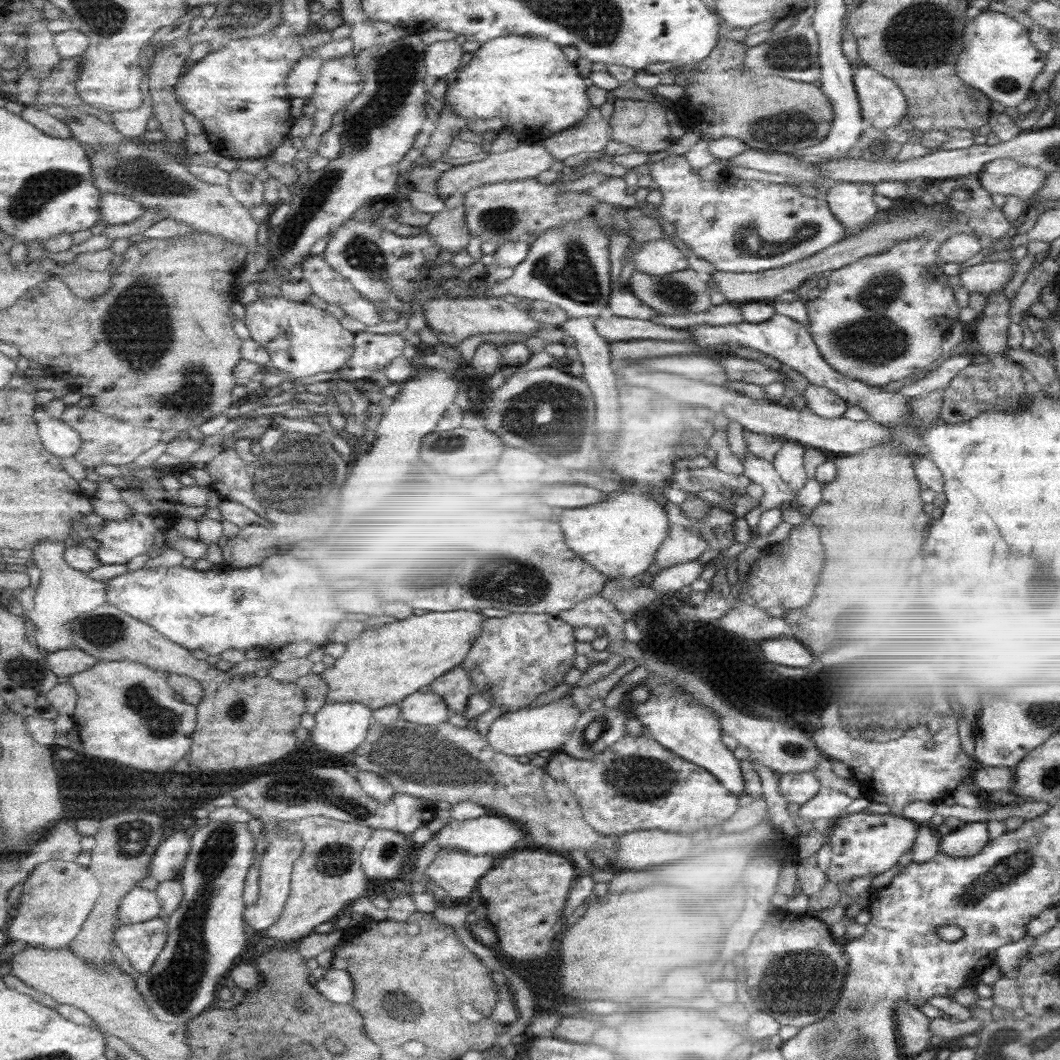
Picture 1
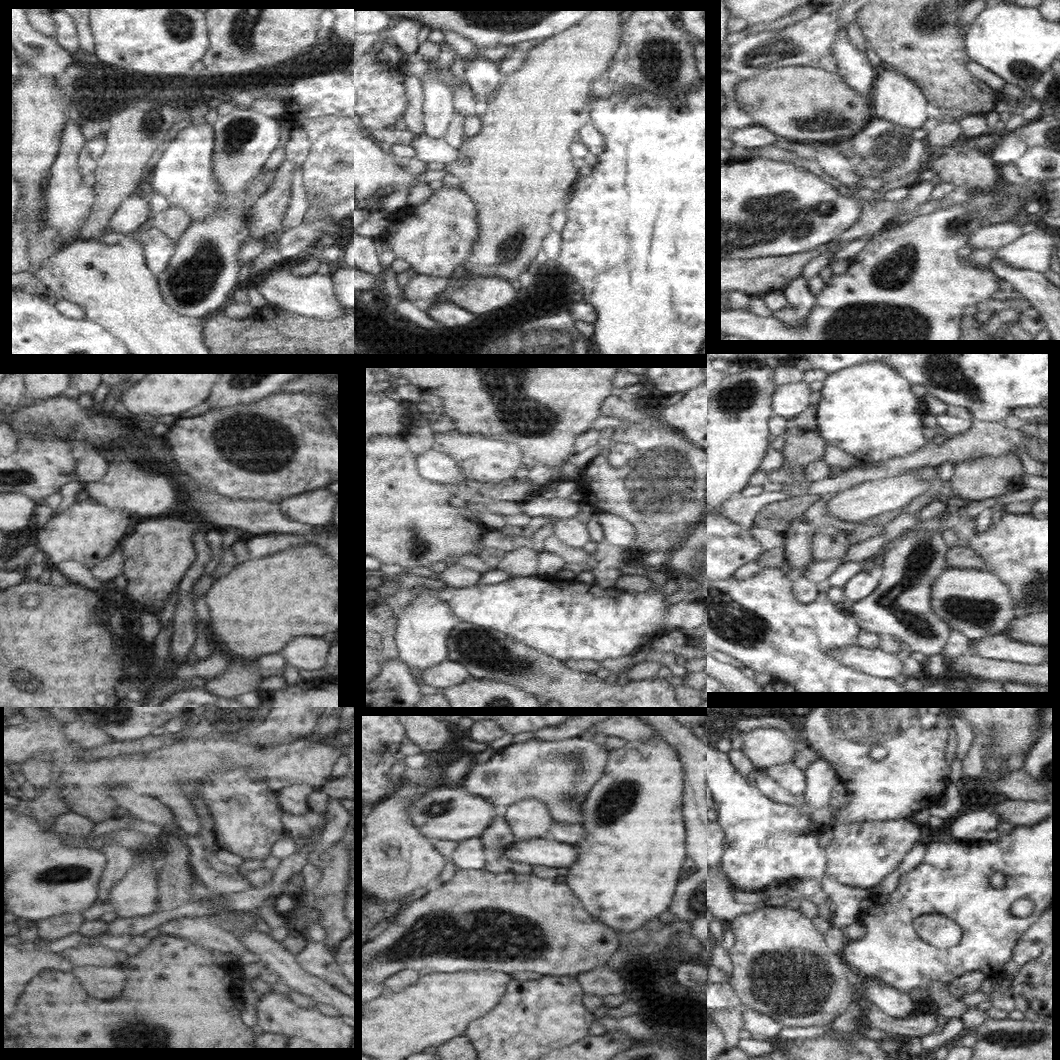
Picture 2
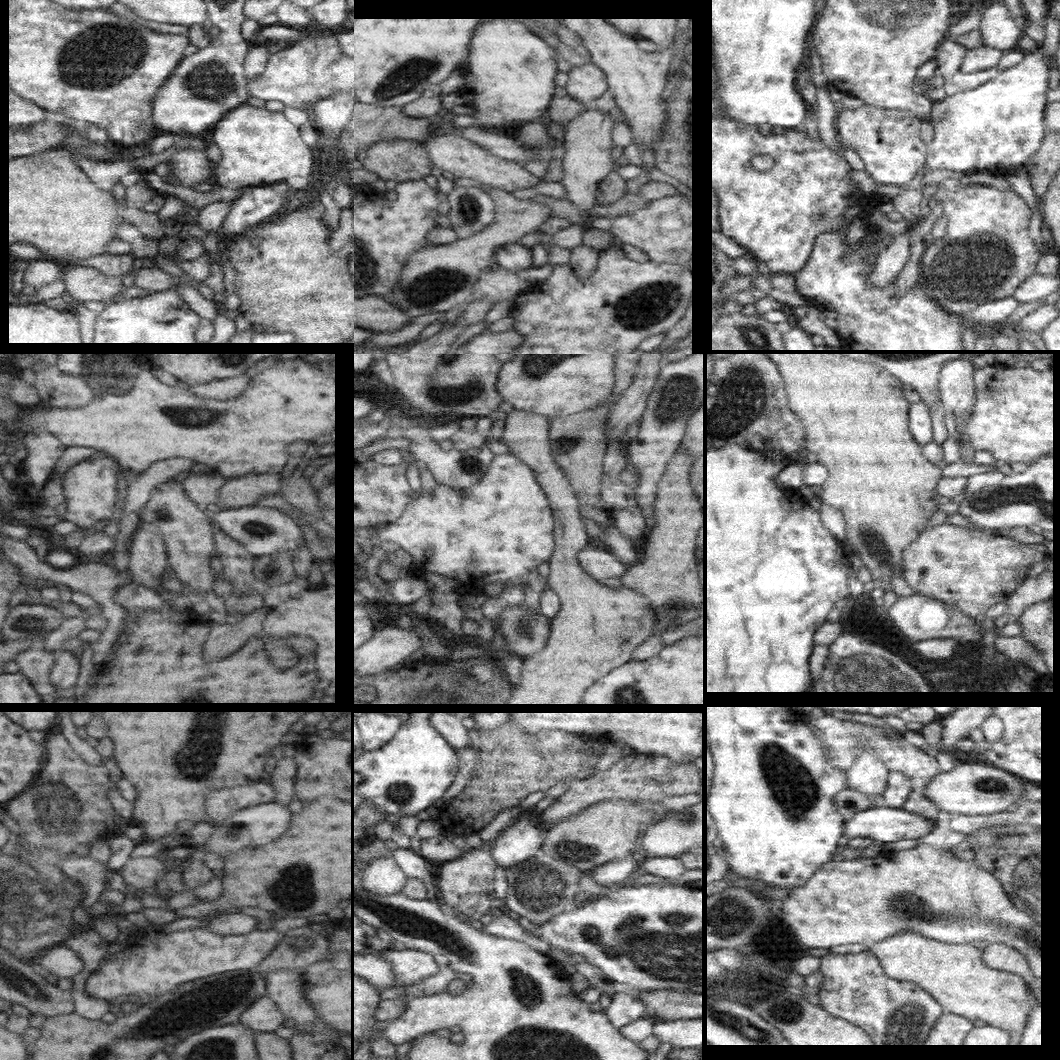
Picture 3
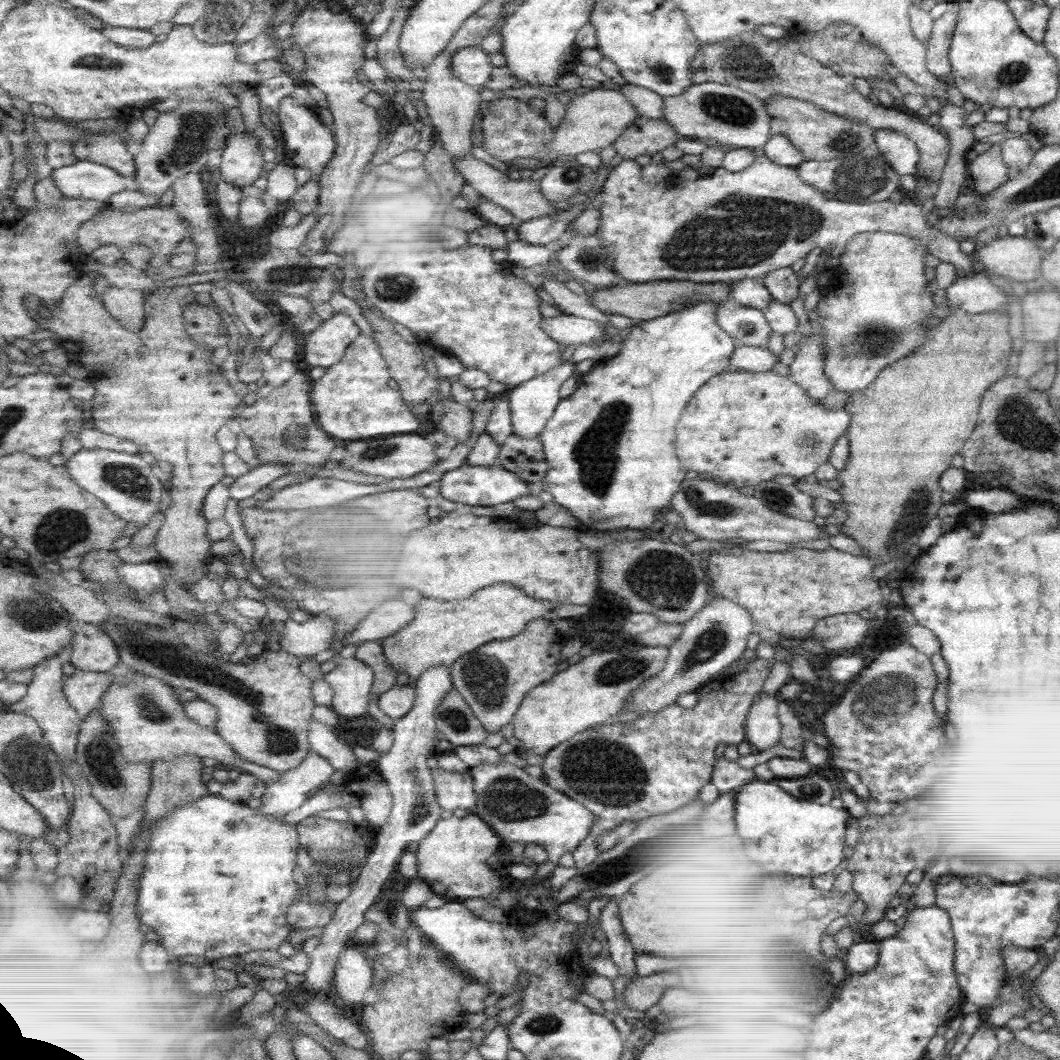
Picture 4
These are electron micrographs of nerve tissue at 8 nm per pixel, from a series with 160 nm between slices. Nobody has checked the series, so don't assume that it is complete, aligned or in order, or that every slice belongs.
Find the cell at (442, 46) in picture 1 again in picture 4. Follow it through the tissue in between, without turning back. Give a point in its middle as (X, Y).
(474, 67)

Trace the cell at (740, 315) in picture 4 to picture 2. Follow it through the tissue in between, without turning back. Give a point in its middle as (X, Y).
(1002, 648)

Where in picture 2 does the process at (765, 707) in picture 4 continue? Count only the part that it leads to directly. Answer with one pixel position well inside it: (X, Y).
(767, 748)

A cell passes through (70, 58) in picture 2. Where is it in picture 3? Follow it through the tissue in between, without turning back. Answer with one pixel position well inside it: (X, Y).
(678, 386)

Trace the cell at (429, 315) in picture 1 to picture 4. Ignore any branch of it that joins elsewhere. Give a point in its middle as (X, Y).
(566, 329)

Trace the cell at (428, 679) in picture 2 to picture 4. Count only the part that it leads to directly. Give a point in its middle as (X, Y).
(92, 650)

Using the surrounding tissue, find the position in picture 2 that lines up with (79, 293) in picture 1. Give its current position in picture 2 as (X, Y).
(82, 987)

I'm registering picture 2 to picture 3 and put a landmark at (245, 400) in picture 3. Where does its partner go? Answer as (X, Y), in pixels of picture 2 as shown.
(91, 745)

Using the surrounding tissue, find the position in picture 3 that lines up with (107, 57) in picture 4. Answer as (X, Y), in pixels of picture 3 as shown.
(226, 406)

